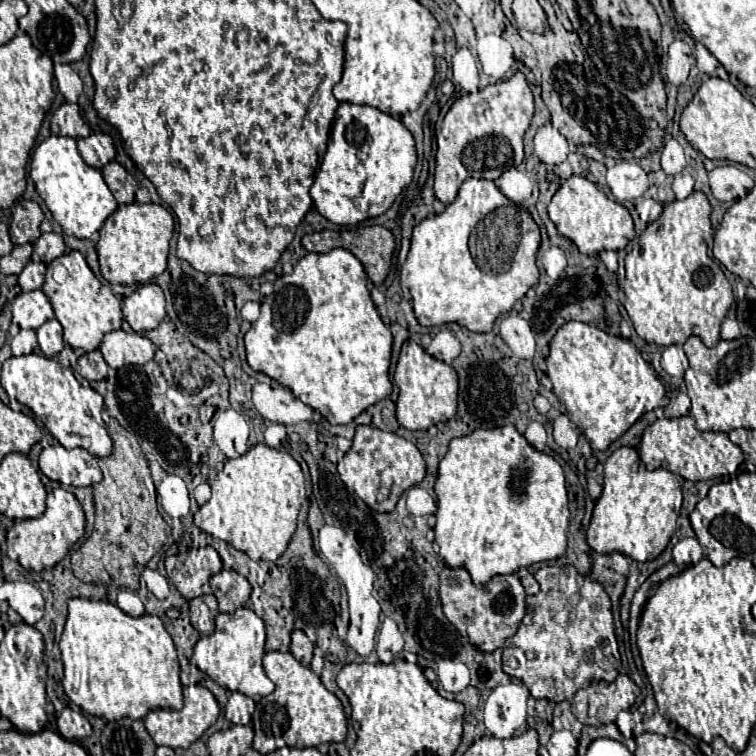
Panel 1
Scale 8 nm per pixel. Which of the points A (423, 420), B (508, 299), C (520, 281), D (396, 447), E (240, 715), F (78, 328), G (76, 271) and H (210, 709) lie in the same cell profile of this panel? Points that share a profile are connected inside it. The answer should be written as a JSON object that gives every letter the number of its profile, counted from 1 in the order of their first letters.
{"A":1,"B":2,"C":2,"D":3,"E":4,"F":5,"G":5,"H":6}

